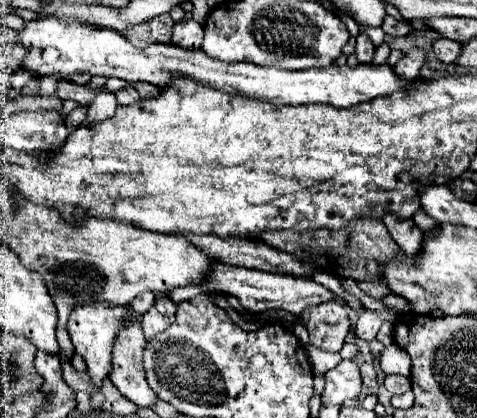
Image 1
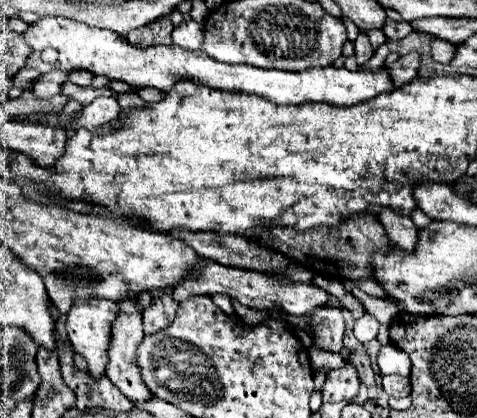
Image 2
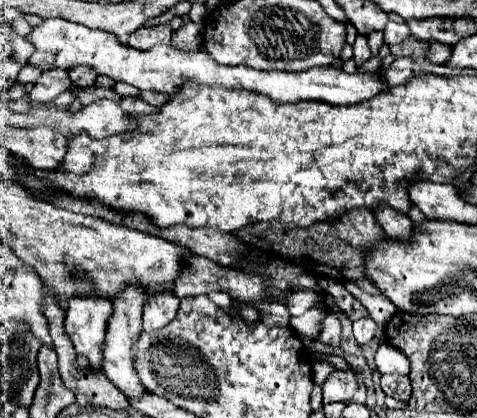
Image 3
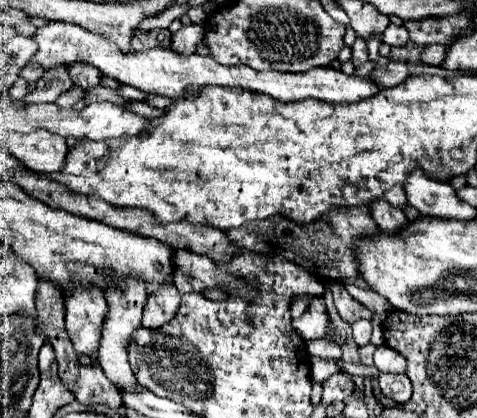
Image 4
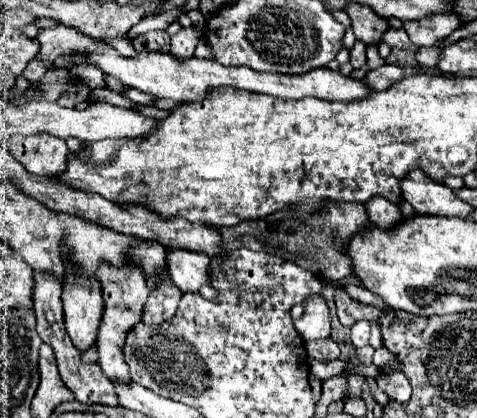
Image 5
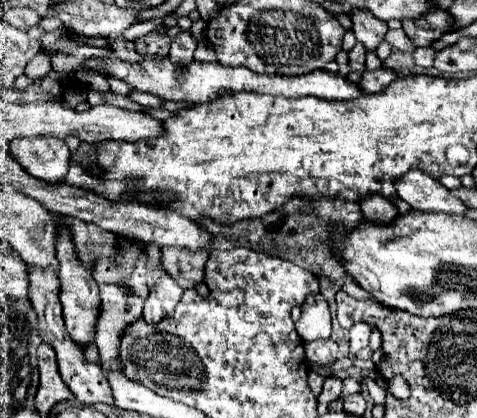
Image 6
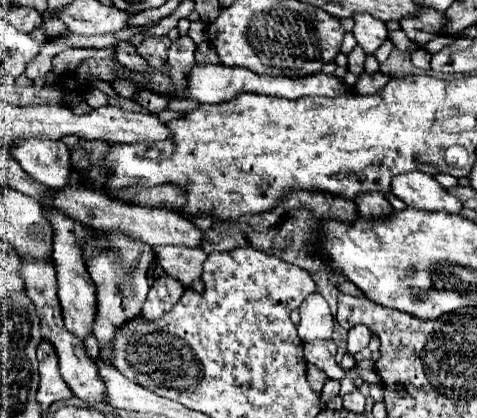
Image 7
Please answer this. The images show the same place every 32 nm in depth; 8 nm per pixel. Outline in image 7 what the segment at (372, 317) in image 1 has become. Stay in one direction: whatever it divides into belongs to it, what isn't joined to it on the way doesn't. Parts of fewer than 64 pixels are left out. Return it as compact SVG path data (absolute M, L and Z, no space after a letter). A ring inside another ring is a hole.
M356 324L356 328L348 330L348 352L354 356L362 348L366 348L370 342L370 332L364 328L364 324Z

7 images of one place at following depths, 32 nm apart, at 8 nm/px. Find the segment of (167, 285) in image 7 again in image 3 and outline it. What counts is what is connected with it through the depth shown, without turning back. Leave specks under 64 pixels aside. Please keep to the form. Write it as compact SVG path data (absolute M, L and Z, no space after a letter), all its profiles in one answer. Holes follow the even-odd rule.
M172 290L152 292L148 304L144 306L144 330L154 332L168 326L178 312L178 304L180 300Z

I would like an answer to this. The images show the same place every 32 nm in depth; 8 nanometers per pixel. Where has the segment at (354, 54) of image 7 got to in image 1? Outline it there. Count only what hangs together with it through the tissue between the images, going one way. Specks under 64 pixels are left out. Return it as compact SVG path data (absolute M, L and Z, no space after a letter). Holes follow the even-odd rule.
M360 32L356 38L356 56L358 56L358 62L362 62L362 64L364 62L368 64L374 58L374 44L364 32Z

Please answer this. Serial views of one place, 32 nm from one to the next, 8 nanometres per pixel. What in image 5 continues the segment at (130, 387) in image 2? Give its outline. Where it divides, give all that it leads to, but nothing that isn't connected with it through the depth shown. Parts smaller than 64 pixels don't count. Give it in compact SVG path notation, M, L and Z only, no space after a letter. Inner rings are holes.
M108 264L100 266L100 272L96 272L96 278L102 284L102 296L104 296L104 316L102 316L102 324L100 324L100 332L98 332L98 364L102 368L102 372L114 382L132 382L132 378L128 378L128 364L124 360L124 340L128 336L128 332L132 330L132 326L136 326L142 318L142 308L146 304L146 298L150 294L146 278L142 272L136 272L134 268L112 268Z

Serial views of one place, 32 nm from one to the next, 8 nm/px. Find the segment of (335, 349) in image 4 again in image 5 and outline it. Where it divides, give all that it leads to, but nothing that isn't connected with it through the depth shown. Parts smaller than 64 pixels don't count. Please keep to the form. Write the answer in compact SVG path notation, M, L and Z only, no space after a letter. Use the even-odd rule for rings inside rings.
M332 338L306 342L306 352L310 358L316 358L316 360L338 360L340 358L340 348Z

